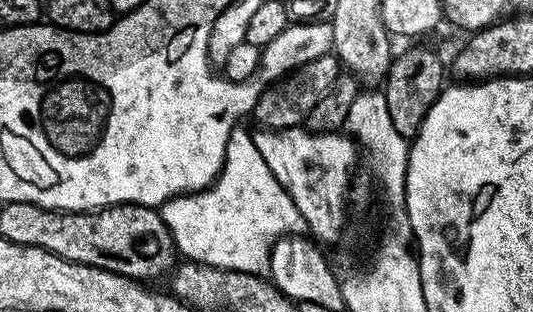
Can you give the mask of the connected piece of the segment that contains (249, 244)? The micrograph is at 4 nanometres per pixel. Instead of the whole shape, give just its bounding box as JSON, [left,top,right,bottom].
[159,127,302,277]

